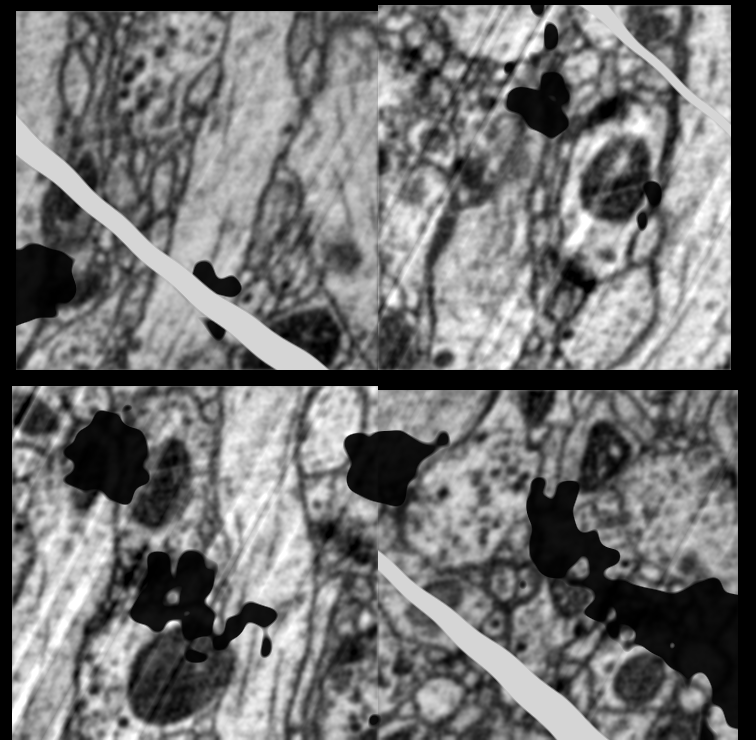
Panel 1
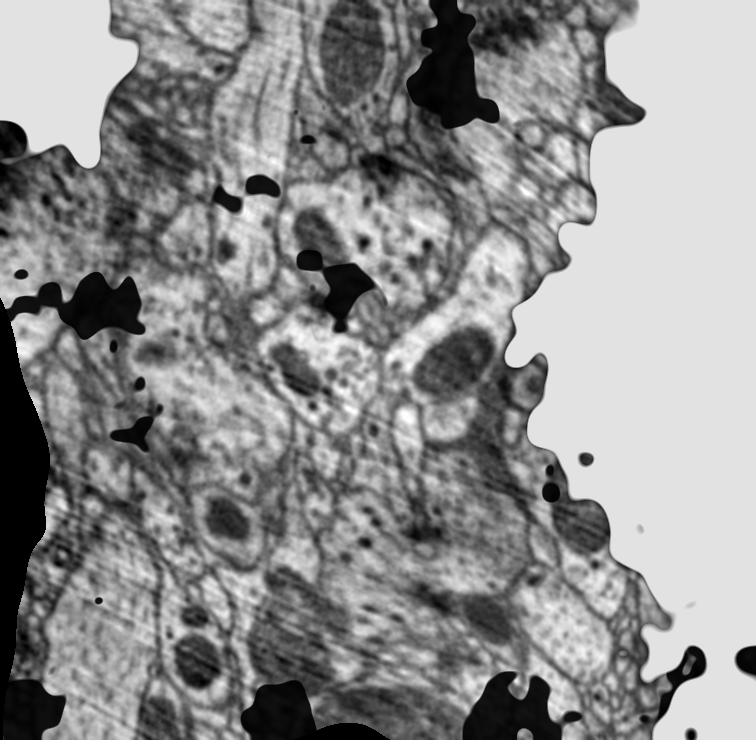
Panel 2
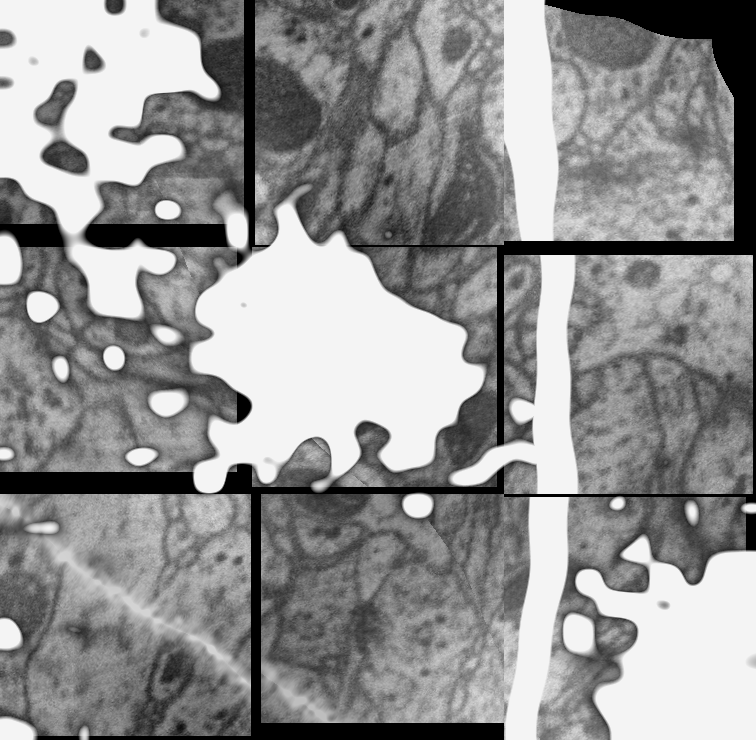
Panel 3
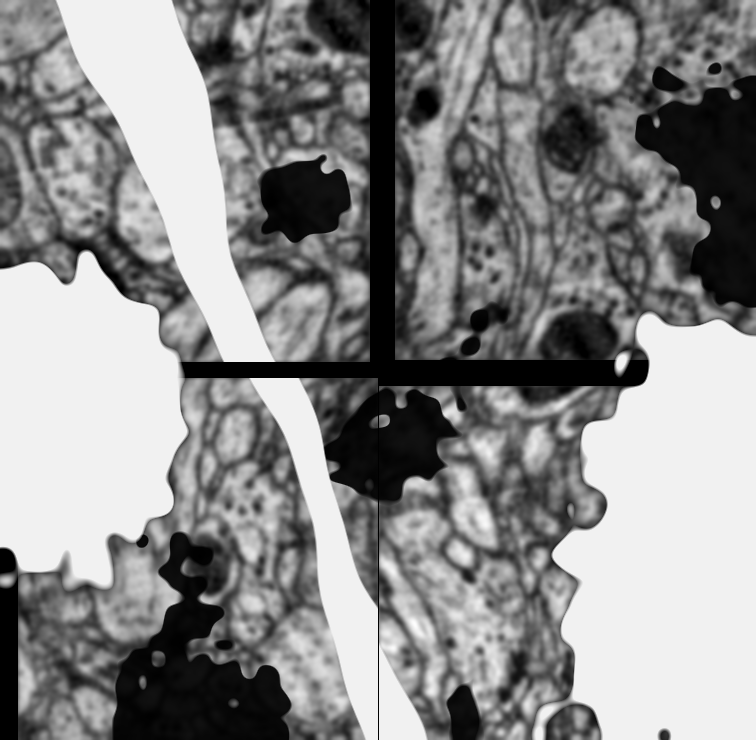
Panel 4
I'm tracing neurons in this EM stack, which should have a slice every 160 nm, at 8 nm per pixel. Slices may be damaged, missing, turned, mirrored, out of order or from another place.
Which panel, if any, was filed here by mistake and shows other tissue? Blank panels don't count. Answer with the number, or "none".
none

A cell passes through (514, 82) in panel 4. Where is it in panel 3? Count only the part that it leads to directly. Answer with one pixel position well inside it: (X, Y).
(398, 89)

